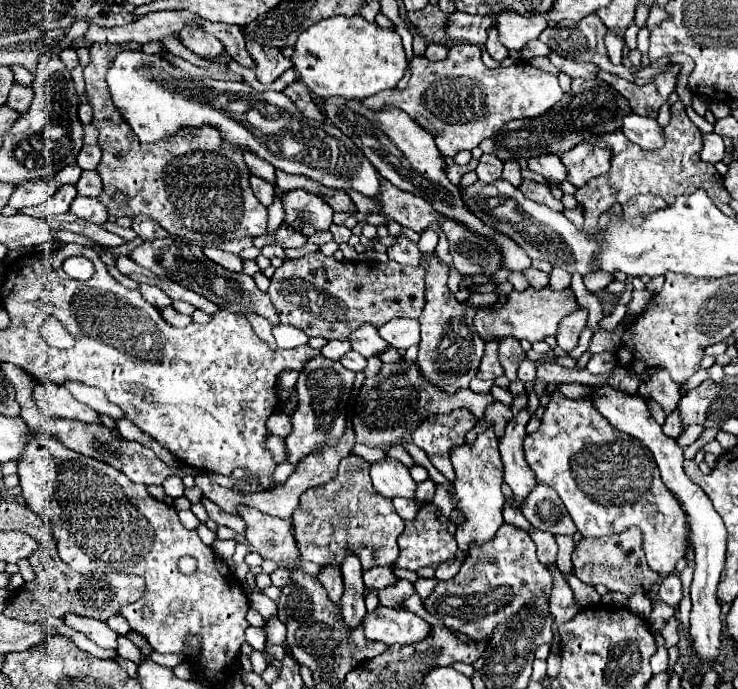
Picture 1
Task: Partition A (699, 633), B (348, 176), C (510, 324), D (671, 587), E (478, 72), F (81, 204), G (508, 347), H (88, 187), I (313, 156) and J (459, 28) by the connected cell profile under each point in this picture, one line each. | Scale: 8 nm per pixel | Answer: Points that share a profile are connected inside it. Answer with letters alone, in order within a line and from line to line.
A
B I
C
D
E
F
G
H
J

